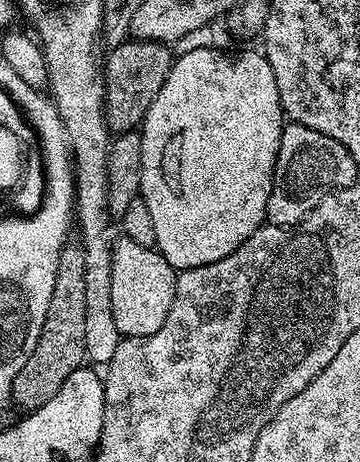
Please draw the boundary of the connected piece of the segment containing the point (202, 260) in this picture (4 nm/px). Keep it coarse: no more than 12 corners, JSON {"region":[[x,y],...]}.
{"region":[[259,50],[182,53],[139,196],[176,270],[267,219],[285,113]]}

